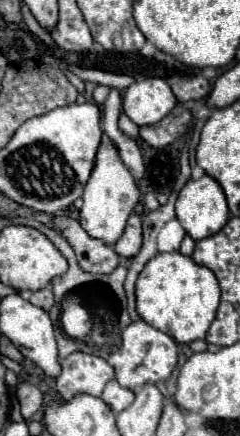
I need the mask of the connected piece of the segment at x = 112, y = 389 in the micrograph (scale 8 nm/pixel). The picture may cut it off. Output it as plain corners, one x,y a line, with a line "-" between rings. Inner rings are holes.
109,381
105,385
105,391
101,395
101,399
111,407
111,411
117,415
119,411
123,411
125,407
129,407
133,403
133,391
121,387
117,381

